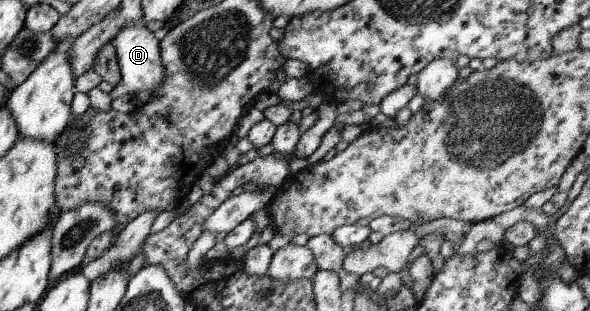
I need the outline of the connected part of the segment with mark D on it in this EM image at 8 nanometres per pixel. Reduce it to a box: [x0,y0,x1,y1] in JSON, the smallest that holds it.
[108,19,164,101]

